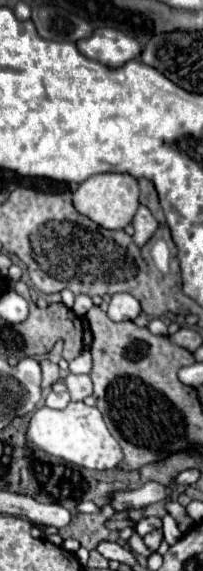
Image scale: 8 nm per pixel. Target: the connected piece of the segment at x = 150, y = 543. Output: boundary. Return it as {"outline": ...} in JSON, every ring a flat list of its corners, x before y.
{"outline":[[161,529,151,531,151,533,147,533,147,535,143,537,143,541,145,541,145,545,147,545,151,551,157,551,159,545,161,545,161,541,163,541,163,531,161,531]]}

